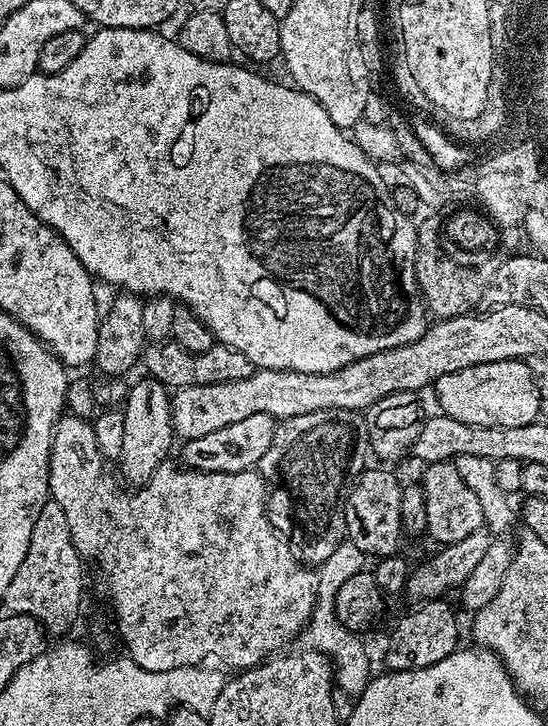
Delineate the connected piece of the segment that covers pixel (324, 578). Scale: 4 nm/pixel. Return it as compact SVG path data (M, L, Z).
M345 539L343 544L326 558L324 564L319 565L316 576L316 608L312 611L312 619L309 620L300 632L298 644L301 649L310 652L321 652L327 656L334 665L334 672L337 677L344 679L344 688L352 695L352 698L359 698L366 690L366 686L374 679L372 672L372 660L368 657L368 648L363 644L361 637L352 632L338 618L336 603L338 602L338 590L342 590L342 582L354 578L354 574L365 571L366 553L358 550L354 542Z

